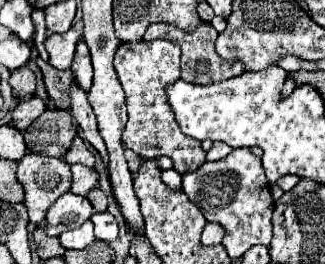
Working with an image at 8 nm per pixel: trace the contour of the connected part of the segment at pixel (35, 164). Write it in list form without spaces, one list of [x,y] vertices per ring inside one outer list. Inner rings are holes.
[[[25,154],[19,160],[17,180],[25,188],[25,206],[29,220],[41,224],[49,206],[71,188],[71,168],[61,158]]]

